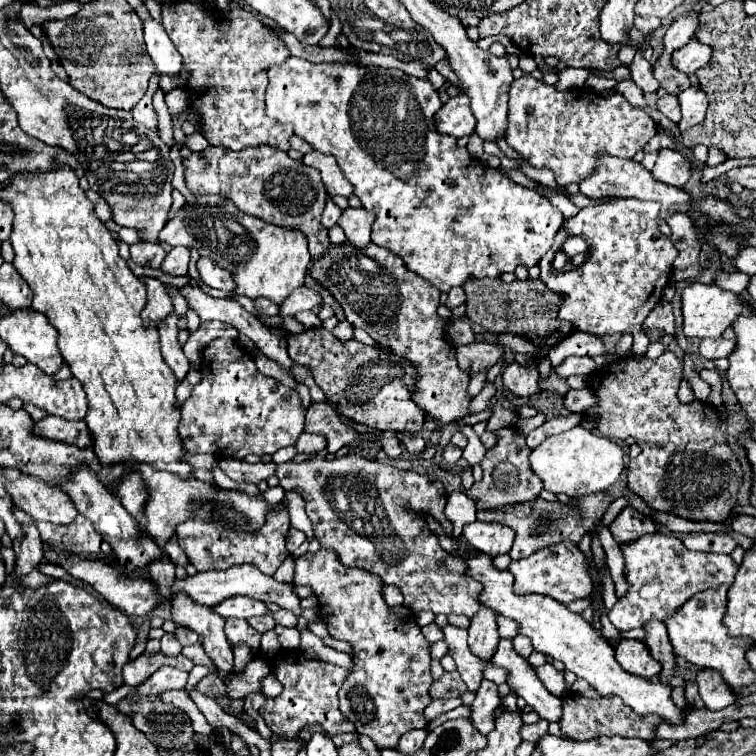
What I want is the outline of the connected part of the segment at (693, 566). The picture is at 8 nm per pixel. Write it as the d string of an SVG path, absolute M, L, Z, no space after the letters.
M660 533L644 535L634 541L622 543L620 551L624 555L628 591L616 601L616 605L608 613L612 625L620 631L644 627L652 619L664 623L666 617L676 613L676 609L680 609L692 595L722 583L730 585L738 569L730 555L688 551L680 539Z

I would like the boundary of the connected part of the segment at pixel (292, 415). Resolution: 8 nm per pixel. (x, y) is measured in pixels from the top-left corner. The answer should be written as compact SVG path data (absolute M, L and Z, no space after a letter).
M217 338L204 349L202 379L182 405L180 437L184 447L190 453L212 453L218 459L244 459L250 453L266 455L296 445L306 419L306 407L298 391L262 375L254 361L240 351L241 346L234 344L234 340Z

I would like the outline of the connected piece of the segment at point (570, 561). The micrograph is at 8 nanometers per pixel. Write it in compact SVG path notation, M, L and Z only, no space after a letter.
M560 541L552 547L544 547L532 553L526 559L516 559L510 563L508 571L514 575L514 591L518 595L524 593L542 593L550 595L556 601L568 605L574 599L584 599L592 595L592 577L586 555L572 541Z

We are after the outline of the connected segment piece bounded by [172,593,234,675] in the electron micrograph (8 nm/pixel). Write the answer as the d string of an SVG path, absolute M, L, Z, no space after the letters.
M184 593L174 597L172 601L174 613L172 619L176 625L188 627L200 635L200 643L206 655L214 661L214 665L226 673L234 673L234 653L224 635L224 617L220 617L212 607L198 605Z

